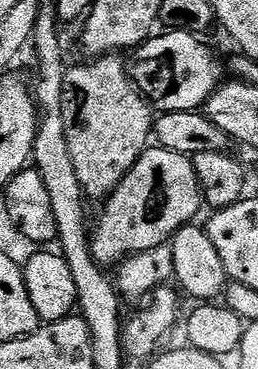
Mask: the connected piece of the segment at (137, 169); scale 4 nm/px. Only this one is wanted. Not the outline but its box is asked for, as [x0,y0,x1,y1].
[89,146,204,266]

